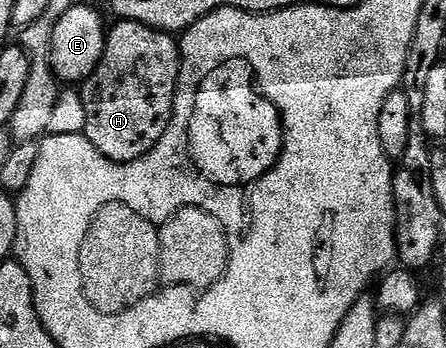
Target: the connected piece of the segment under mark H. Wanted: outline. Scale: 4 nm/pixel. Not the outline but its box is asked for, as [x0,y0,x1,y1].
[79,20,180,162]

